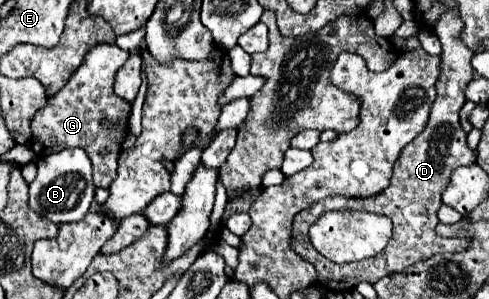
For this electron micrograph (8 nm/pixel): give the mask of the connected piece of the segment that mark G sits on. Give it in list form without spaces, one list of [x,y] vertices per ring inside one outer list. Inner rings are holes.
[[[106,42],[96,44],[90,50],[90,54],[86,54],[84,62],[70,76],[68,84],[54,98],[48,98],[46,106],[40,108],[38,114],[34,116],[30,148],[34,150],[38,158],[64,150],[64,148],[78,146],[92,160],[94,184],[98,188],[110,186],[116,174],[122,138],[128,136],[128,116],[130,116],[130,104],[118,98],[112,86],[114,86],[114,74],[128,60],[128,56],[130,52],[118,48],[116,44],[106,44]],[[106,118],[114,122],[114,130],[108,130],[102,126],[102,120]]]

